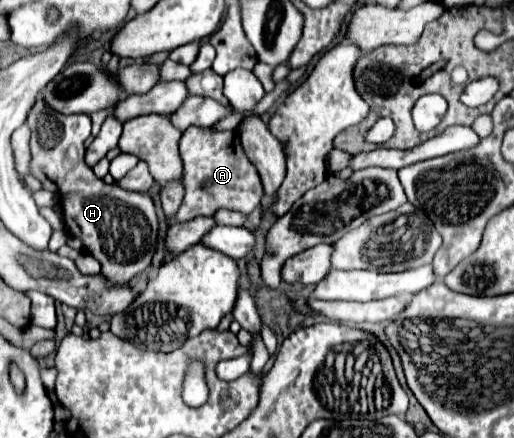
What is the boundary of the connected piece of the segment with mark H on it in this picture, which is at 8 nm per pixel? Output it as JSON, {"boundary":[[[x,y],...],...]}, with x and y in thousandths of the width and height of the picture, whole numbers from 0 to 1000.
{"boundary":[[[74,226],[54,258],[51,285],[62,295],[62,400],[82,413],[86,432],[117,441],[132,537],[163,550],[163,568],[198,600],[210,642],[249,646],[296,600],[304,573],[307,491],[296,450],[226,418],[206,422],[167,377],[163,322],[175,313],[171,263],[125,263]]]}

